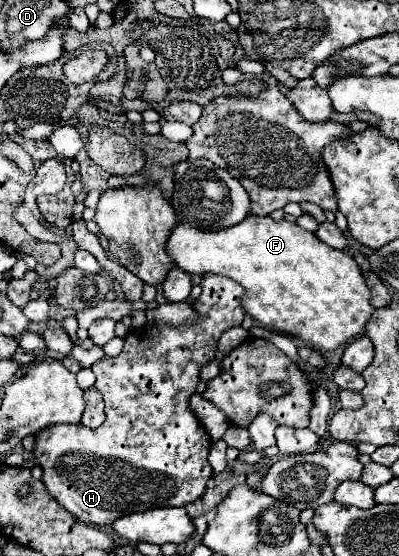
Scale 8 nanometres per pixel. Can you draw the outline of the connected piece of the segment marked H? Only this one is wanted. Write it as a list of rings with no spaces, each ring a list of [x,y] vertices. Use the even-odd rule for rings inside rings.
[[[216,274],[204,276],[202,294],[194,302],[194,308],[202,316],[198,324],[184,324],[178,328],[146,324],[146,328],[132,328],[126,334],[124,350],[118,356],[104,356],[92,364],[96,374],[94,386],[102,392],[106,404],[106,420],[100,428],[90,430],[84,426],[56,424],[38,432],[34,456],[44,470],[42,482],[48,492],[80,522],[88,526],[110,526],[114,520],[134,512],[144,512],[156,506],[184,506],[202,496],[206,482],[212,476],[212,468],[208,464],[208,450],[212,442],[190,410],[188,398],[196,390],[202,364],[214,358],[212,348],[216,348],[220,334],[242,324],[242,296],[244,288],[240,288],[234,280]]]

